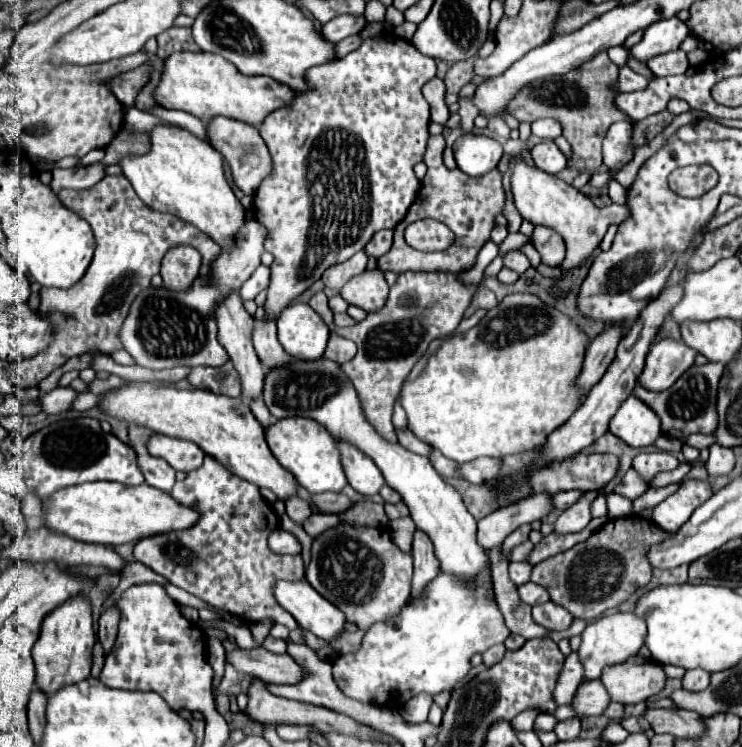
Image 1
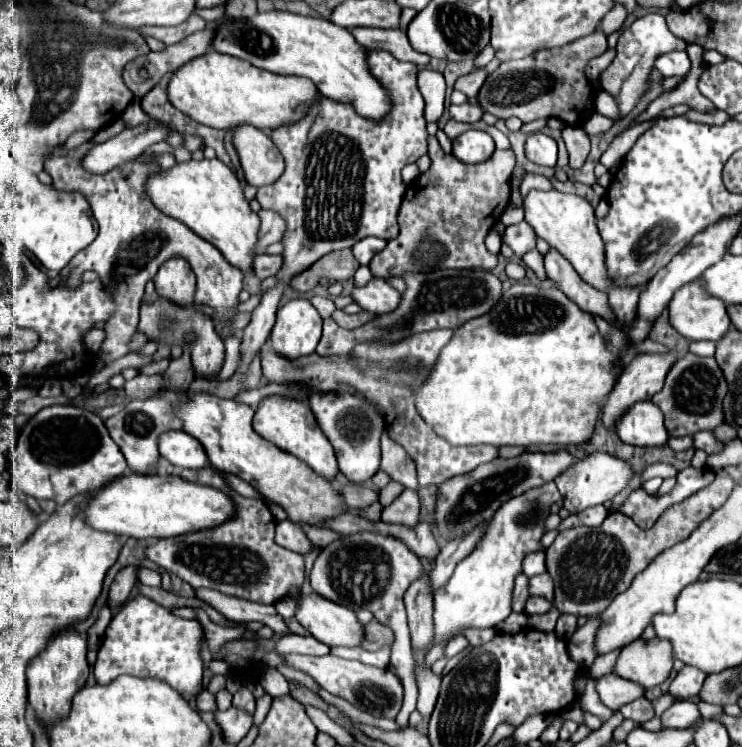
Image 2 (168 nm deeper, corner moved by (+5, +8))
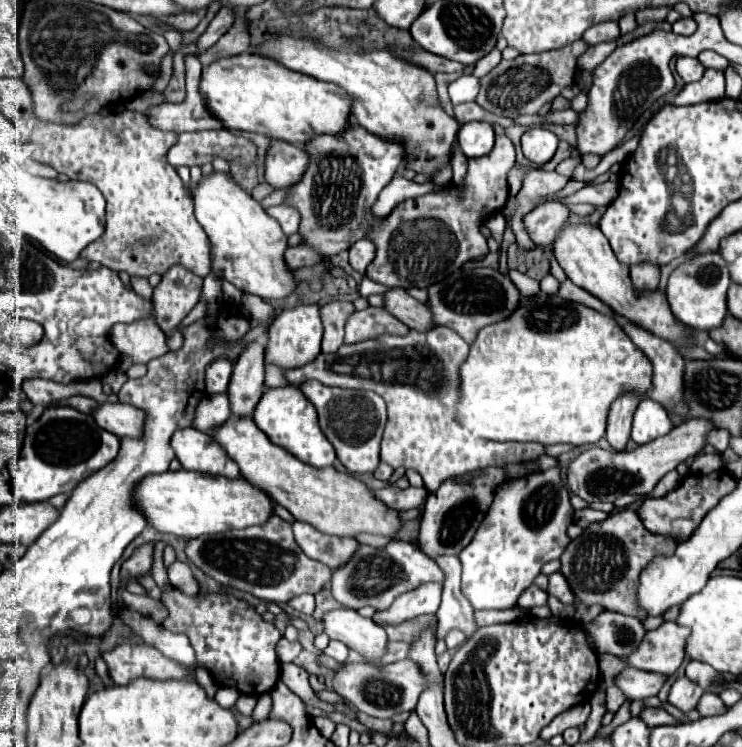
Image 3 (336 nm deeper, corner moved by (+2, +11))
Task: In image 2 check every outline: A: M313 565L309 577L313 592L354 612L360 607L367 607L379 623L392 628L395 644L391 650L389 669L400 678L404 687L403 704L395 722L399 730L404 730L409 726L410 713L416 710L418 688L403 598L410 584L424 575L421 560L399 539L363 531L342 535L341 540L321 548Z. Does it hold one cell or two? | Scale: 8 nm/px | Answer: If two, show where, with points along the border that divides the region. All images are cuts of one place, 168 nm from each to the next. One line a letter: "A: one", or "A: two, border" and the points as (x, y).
A: one

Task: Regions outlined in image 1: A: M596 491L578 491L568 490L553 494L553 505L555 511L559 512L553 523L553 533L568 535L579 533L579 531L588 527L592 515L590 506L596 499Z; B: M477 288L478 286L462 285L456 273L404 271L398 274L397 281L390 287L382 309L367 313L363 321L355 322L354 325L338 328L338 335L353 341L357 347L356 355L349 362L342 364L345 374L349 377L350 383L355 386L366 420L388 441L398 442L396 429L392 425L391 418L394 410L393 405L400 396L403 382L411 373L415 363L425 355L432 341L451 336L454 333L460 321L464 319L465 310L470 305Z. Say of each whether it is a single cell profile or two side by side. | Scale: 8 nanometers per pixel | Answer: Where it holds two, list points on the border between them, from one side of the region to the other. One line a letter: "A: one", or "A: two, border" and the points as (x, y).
A: two, border (584, 492), (574, 503), (558, 511)
B: one

